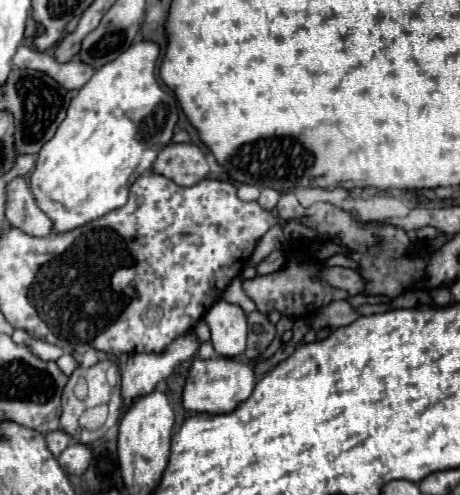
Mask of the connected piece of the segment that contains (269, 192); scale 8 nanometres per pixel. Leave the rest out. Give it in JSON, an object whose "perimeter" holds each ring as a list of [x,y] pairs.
{"perimeter":[[[264,188],[264,190],[260,192],[258,204],[260,204],[260,206],[264,206],[264,210],[274,210],[274,206],[276,206],[278,198],[280,198],[280,194],[278,194],[276,190],[272,190],[272,188]]]}

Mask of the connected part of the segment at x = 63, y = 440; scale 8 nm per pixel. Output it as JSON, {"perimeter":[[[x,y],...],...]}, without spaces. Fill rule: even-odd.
{"perimeter":[[[54,430],[54,432],[48,432],[46,434],[46,444],[48,444],[48,450],[58,458],[60,452],[72,442],[72,438],[64,432],[64,430]]]}

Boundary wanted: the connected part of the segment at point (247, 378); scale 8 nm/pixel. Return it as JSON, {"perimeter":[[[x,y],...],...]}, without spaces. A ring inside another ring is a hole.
{"perimeter":[[[214,356],[208,360],[196,358],[184,386],[184,408],[192,412],[210,412],[210,414],[232,412],[242,400],[246,400],[252,394],[256,382],[258,378],[254,368],[244,362],[224,356]]]}

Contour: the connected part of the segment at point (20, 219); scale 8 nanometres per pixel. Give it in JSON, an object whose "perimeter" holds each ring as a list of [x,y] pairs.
{"perimeter":[[[22,176],[10,180],[6,186],[6,218],[30,236],[48,236],[52,232],[52,222],[36,206],[28,182]]]}

